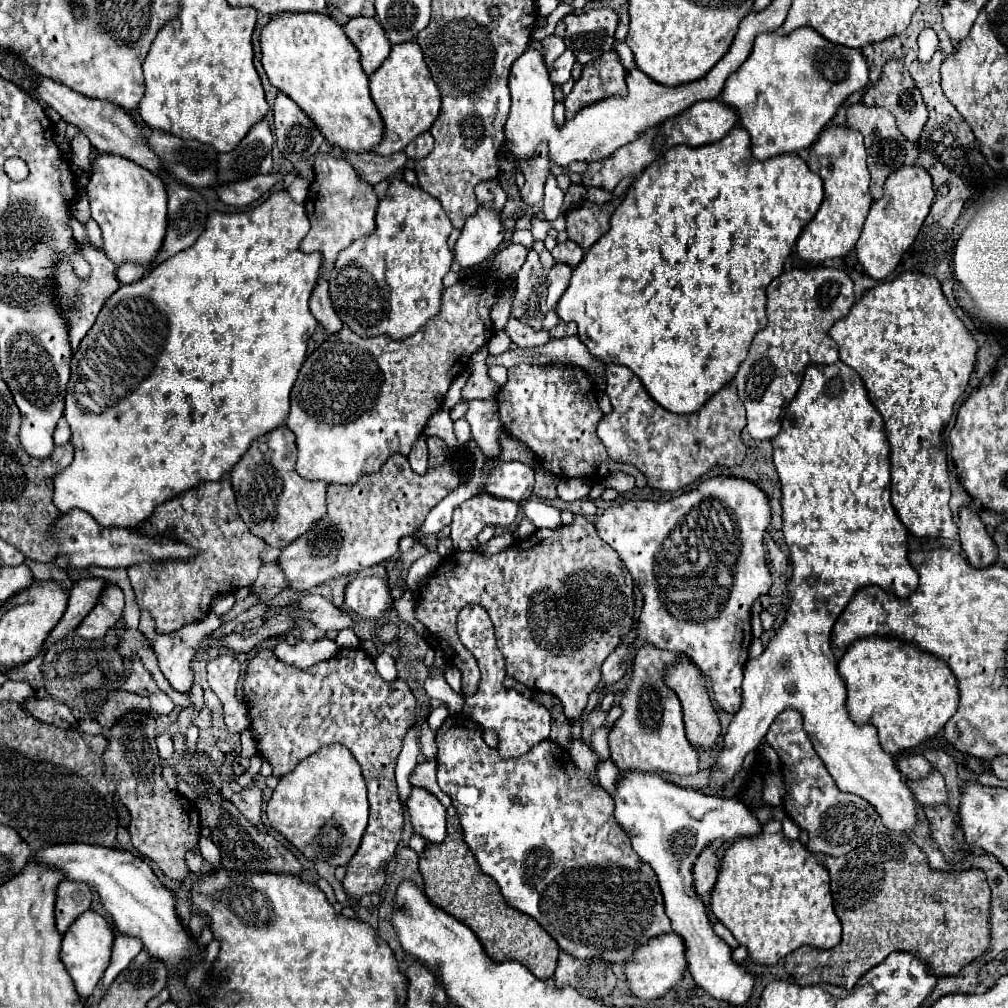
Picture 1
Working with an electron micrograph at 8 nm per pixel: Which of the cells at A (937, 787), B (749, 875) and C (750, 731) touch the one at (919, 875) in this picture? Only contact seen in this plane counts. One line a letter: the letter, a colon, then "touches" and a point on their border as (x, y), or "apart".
A: apart
B: touches (834, 912)
C: touches (894, 831)

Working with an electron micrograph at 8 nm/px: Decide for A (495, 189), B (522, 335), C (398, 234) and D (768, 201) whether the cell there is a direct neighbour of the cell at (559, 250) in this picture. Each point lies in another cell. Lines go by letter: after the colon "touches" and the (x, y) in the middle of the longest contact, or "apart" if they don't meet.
A: apart
B: apart
C: apart
D: touches (580, 261)

